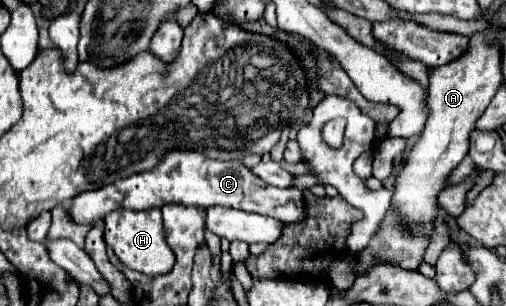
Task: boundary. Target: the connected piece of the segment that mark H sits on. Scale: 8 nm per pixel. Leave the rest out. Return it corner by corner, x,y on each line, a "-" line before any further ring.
114,210
106,214
104,218
104,240
108,246
114,248
118,260
128,266
130,270
148,274
148,276
160,276
168,274
174,266
174,252
170,250
166,238
164,238
164,226
162,226
162,212
160,210

